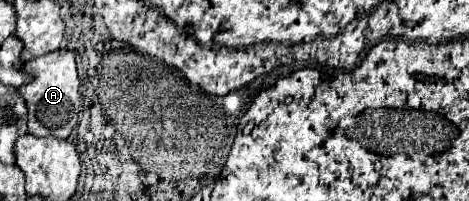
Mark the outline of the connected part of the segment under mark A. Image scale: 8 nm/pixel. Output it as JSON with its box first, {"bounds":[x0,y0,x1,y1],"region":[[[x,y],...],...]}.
{"bounds":[18,50,80,138],"region":[[[56,50],[46,56],[34,58],[24,64],[24,70],[34,76],[32,82],[18,88],[20,96],[28,106],[28,130],[32,136],[56,136],[68,138],[74,128],[74,120],[68,120],[72,112],[80,110],[80,94],[78,94],[78,74],[76,74],[76,60],[74,52],[70,50]]]}

